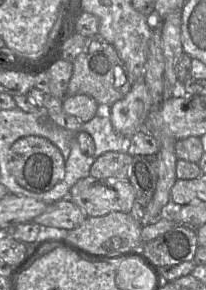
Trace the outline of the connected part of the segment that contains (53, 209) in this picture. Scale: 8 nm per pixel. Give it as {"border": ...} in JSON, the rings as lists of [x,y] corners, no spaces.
{"border":[[[68,197],[47,205],[45,212],[33,219],[33,222],[42,227],[72,230],[87,218],[82,209]]]}

